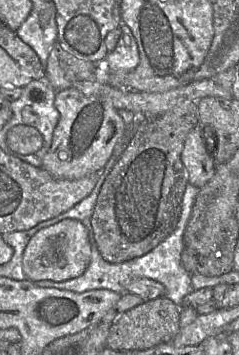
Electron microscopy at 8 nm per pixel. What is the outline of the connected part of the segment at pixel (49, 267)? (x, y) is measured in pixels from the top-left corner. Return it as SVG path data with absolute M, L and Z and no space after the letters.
M65 219L40 229L28 242L22 257L23 272L27 280L67 281L82 275L91 259L91 243L86 226L76 219Z

